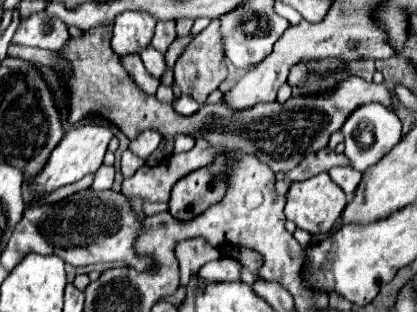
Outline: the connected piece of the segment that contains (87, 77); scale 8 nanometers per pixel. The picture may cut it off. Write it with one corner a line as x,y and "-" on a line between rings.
99,26
87,30
83,38
71,38
71,44
61,50
63,56
73,64
73,74
65,74
65,82
71,88
69,122
77,122
87,114
103,116
119,126
127,138
137,138
145,128
155,130
165,140
163,154
167,156
173,152
175,136
187,134
191,138
203,138
211,146
223,146
251,154
265,162
273,172
289,172
307,154
319,152
327,146
329,136
343,126
343,120
347,120
347,112
351,112
351,108
357,108
369,100
379,100
391,108
391,92
385,84
375,84
355,74
345,74
333,90
323,94
297,94
283,104
275,100
243,110
233,110
223,102
203,104
195,114
179,116
171,104
163,104
155,96
145,94
135,86
131,76
121,66
119,56
115,56
111,50
109,38
111,26

